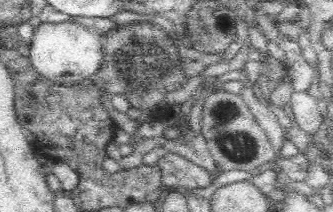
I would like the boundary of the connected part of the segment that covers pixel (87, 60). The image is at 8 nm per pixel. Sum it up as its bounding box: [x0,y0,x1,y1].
[28,22,103,86]

